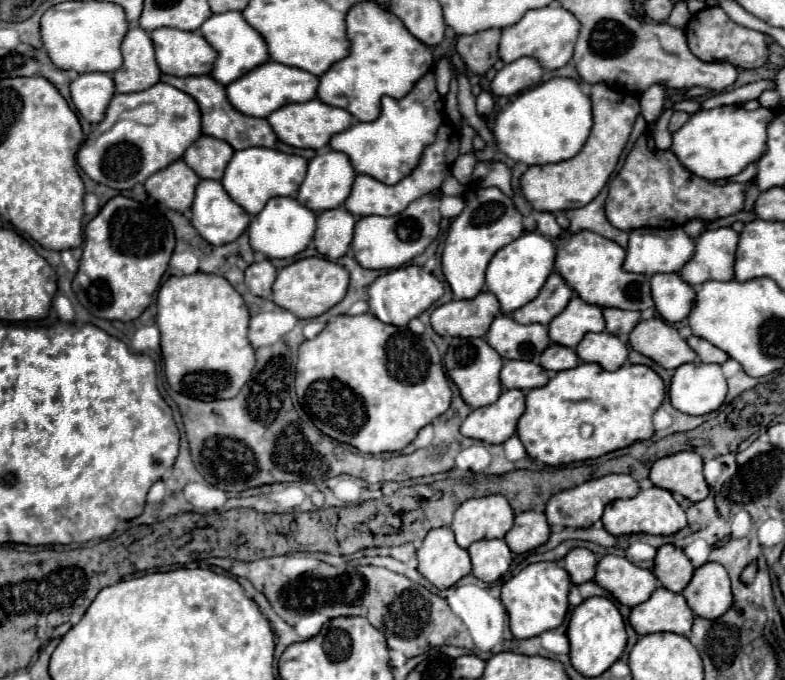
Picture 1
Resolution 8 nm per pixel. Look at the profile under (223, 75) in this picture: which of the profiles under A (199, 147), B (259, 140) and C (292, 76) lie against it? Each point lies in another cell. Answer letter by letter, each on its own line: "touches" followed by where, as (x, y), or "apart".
A: apart
B: touches (217, 80)
C: touches (248, 72)

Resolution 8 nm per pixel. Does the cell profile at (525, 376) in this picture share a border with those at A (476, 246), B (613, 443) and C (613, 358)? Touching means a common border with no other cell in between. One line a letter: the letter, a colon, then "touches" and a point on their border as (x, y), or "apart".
A: apart
B: touches (542, 385)
C: apart

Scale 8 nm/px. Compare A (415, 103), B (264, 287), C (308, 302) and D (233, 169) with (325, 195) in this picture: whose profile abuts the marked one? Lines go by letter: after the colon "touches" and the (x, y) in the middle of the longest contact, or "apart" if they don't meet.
A: touches (348, 158)
B: apart
C: apart
D: touches (303, 178)

